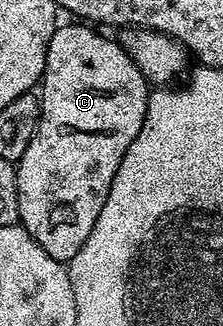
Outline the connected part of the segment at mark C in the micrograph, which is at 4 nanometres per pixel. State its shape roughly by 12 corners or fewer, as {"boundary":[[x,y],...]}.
{"boundary":[[59,25],[18,216],[68,264],[152,89],[121,41]]}

